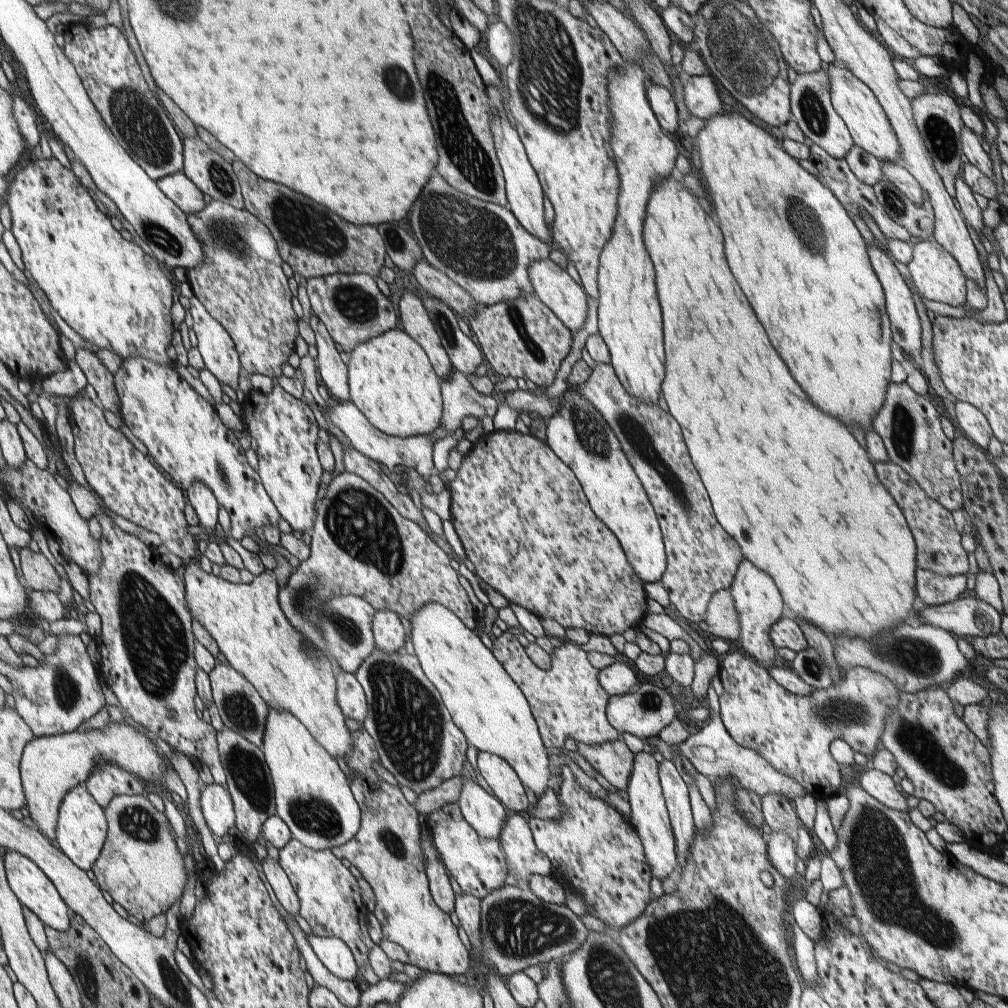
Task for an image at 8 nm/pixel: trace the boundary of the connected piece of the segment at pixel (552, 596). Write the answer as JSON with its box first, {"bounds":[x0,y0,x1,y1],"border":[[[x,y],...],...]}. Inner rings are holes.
{"bounds":[451,430,646,635],"border":[[[516,430],[510,432],[492,431],[487,435],[480,435],[473,448],[466,454],[462,466],[456,472],[457,476],[451,482],[451,514],[454,528],[463,544],[467,558],[476,567],[477,578],[482,579],[486,586],[498,591],[506,600],[512,604],[518,604],[532,612],[535,616],[552,618],[564,629],[584,628],[588,635],[624,634],[628,628],[636,626],[644,618],[646,612],[646,592],[644,582],[636,578],[633,566],[626,560],[624,549],[617,536],[602,522],[590,508],[589,500],[585,496],[581,482],[578,481],[576,473],[540,438],[530,433],[522,434]]]}

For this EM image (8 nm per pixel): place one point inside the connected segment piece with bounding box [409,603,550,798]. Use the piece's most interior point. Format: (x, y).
(486, 704)

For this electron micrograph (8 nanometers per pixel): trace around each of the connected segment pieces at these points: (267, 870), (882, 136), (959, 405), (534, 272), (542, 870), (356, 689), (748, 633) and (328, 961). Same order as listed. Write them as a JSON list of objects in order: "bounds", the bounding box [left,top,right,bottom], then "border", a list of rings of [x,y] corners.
[{"bounds":[260,856,300,916],"border":[[[268,856],[260,864],[266,880],[269,881],[271,892],[274,892],[278,898],[277,902],[291,915],[294,916],[299,913],[300,898],[297,896],[296,888],[294,888],[292,880],[290,880],[280,861]]]},{"bounds":[825,62,901,163],"border":[[[834,62],[825,66],[825,71],[831,80],[831,103],[834,110],[846,123],[855,144],[867,150],[879,161],[896,161],[898,163],[899,152],[901,151],[898,139],[874,93],[840,63]]]},{"bounds":[955,402,993,451],"border":[[[955,402],[956,424],[964,436],[981,449],[988,451],[990,438],[993,436],[992,428],[986,416],[968,402]]]},{"bounds":[529,258,588,331],"border":[[[549,258],[533,263],[529,269],[533,288],[548,308],[572,331],[580,330],[588,318],[588,296],[585,289]]]},{"bounds":[499,813,552,886],"border":[[[515,813],[508,816],[499,840],[508,860],[510,875],[516,880],[517,886],[528,885],[530,876],[534,874],[551,875],[552,864],[534,841],[528,815]]]},{"bounds":[337,670,368,725],"border":[[[337,670],[337,704],[346,718],[357,720],[360,725],[366,721],[368,713],[367,699],[353,673]]]},{"bounds":[729,559,785,670],"border":[[[743,559],[729,590],[740,622],[740,636],[736,638],[736,642],[746,655],[754,657],[758,664],[768,670],[776,657],[776,648],[772,646],[770,639],[772,624],[778,623],[785,611],[785,602],[782,600],[778,585],[774,584],[774,580],[764,570]]]},{"bounds":[306,935,359,981],"border":[[[306,935],[306,941],[310,944],[320,962],[328,970],[343,981],[355,981],[359,974],[353,953],[349,947],[338,938]]]}]

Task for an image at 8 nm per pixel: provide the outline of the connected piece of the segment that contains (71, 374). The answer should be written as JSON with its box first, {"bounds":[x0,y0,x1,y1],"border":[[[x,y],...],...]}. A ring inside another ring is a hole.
{"bounds":[42,360,89,398],"border":[[[70,360],[70,364],[66,364],[66,370],[50,374],[42,381],[44,393],[47,396],[58,396],[58,398],[77,396],[79,391],[86,389],[86,385],[89,384],[75,360]]]}

